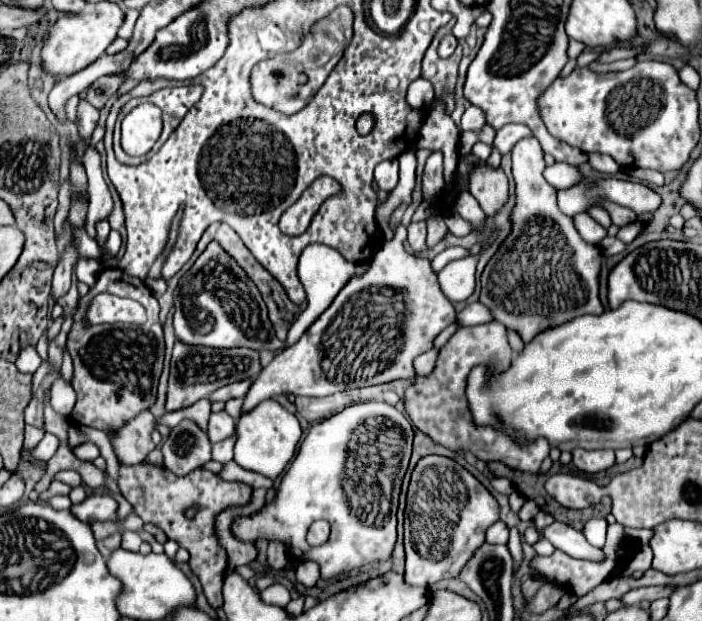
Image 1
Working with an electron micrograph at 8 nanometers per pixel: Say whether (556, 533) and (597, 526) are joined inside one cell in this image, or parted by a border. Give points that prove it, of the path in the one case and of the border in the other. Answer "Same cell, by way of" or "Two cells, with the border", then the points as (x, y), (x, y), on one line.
Two cells, with the border (582, 531), (582, 534), (584, 534), (586, 540), (588, 540), (589, 543), (592, 543), (595, 547), (603, 549)

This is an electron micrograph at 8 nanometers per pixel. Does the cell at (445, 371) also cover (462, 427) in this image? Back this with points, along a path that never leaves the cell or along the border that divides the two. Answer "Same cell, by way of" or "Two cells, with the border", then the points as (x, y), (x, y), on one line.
Same cell, by way of (447, 398)

